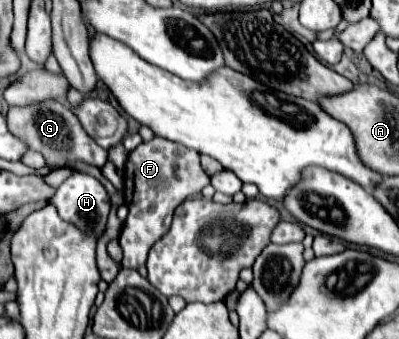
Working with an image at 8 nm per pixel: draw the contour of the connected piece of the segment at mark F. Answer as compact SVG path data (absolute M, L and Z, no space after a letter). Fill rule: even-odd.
M155 136L151 142L143 142L133 150L125 164L123 174L123 196L129 208L127 220L119 234L119 244L123 248L123 268L137 270L147 262L151 246L163 238L171 226L173 210L187 198L201 194L209 184L209 176L203 172L199 162L199 152L171 142L167 138Z

